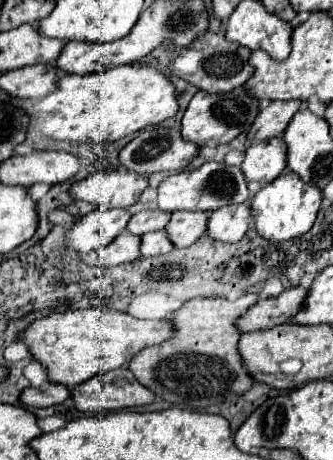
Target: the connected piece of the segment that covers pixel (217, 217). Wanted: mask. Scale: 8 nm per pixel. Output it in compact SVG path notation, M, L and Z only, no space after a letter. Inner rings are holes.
M250 203L226 205L210 215L208 235L222 243L238 243L252 225Z

